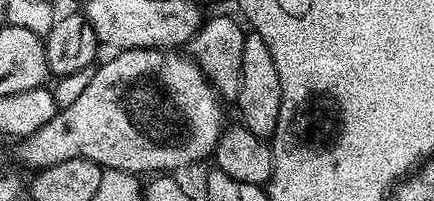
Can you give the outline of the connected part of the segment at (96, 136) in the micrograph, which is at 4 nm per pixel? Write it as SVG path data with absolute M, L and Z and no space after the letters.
M136 47L130 51L119 51L112 56L105 64L102 62L100 66L93 71L91 81L87 85L87 90L80 95L73 104L58 109L55 117L51 117L51 121L47 121L47 125L43 125L43 129L35 129L35 133L31 133L26 139L20 140L16 144L17 155L32 169L40 169L50 167L51 165L59 165L63 161L71 161L72 159L86 159L92 163L99 164L102 169L110 171L132 171L134 173L142 173L141 171L149 171L148 173L177 173L180 167L189 167L192 163L197 163L200 159L205 159L214 154L217 149L217 142L221 136L221 132L227 126L225 120L225 111L223 100L217 94L208 77L201 72L199 65L188 54L182 53L177 49L166 49L163 47Z

